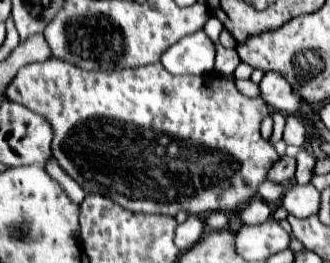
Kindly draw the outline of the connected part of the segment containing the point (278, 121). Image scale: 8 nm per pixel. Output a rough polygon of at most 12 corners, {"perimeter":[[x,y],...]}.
{"perimeter":[[281,112],[273,116],[271,142],[279,142],[283,136],[285,116]]}

